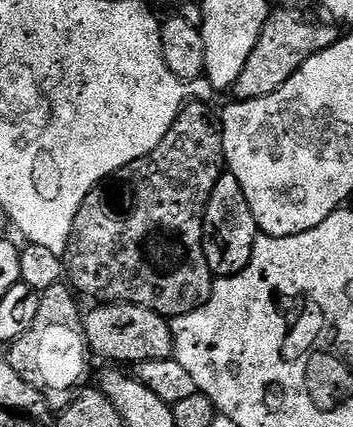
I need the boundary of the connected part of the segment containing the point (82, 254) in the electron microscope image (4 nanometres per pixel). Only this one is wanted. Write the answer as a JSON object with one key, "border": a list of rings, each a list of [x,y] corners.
{"border":[[[187,103],[186,107],[179,111],[172,130],[168,130],[168,134],[164,134],[164,142],[160,142],[160,146],[156,146],[156,150],[152,150],[152,154],[148,154],[144,158],[136,158],[136,162],[126,164],[120,171],[113,172],[111,176],[106,177],[101,184],[97,184],[91,190],[88,198],[84,198],[84,202],[76,214],[76,222],[72,226],[72,234],[68,238],[68,246],[66,247],[66,255],[64,257],[64,272],[68,280],[70,276],[71,281],[69,280],[69,283],[83,297],[85,297],[84,295],[91,296],[94,302],[135,304],[136,306],[144,306],[148,310],[152,310],[156,314],[167,318],[186,316],[192,310],[204,306],[212,294],[216,277],[208,266],[208,258],[204,258],[202,220],[206,216],[208,198],[212,194],[216,182],[222,177],[225,168],[226,155],[224,154],[224,134],[222,133],[221,119],[206,104]]]}

